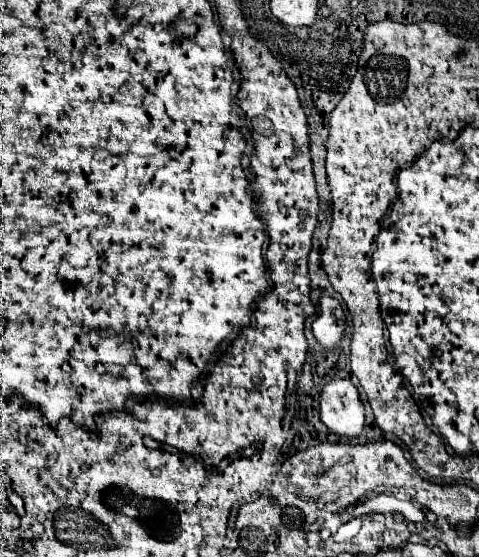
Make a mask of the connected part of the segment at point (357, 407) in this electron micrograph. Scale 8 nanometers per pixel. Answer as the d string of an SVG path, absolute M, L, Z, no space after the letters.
M331 380L321 391L321 421L329 431L359 437L363 431L363 403L350 380Z

